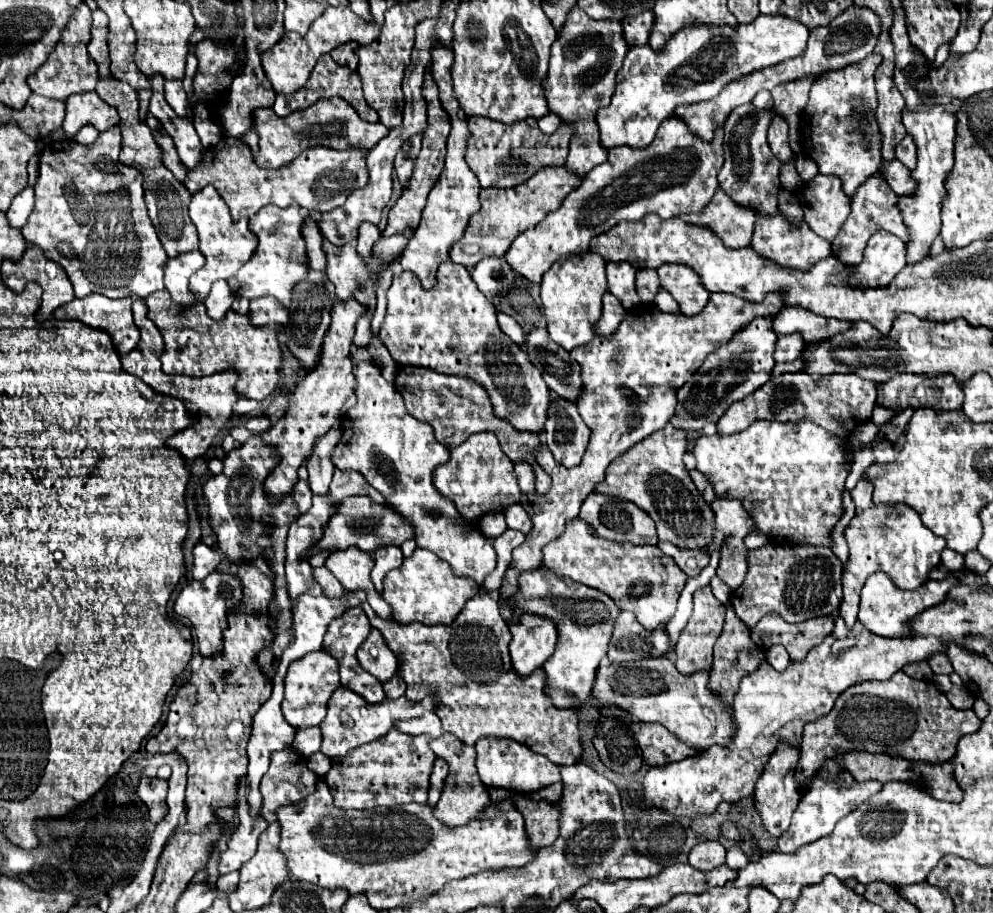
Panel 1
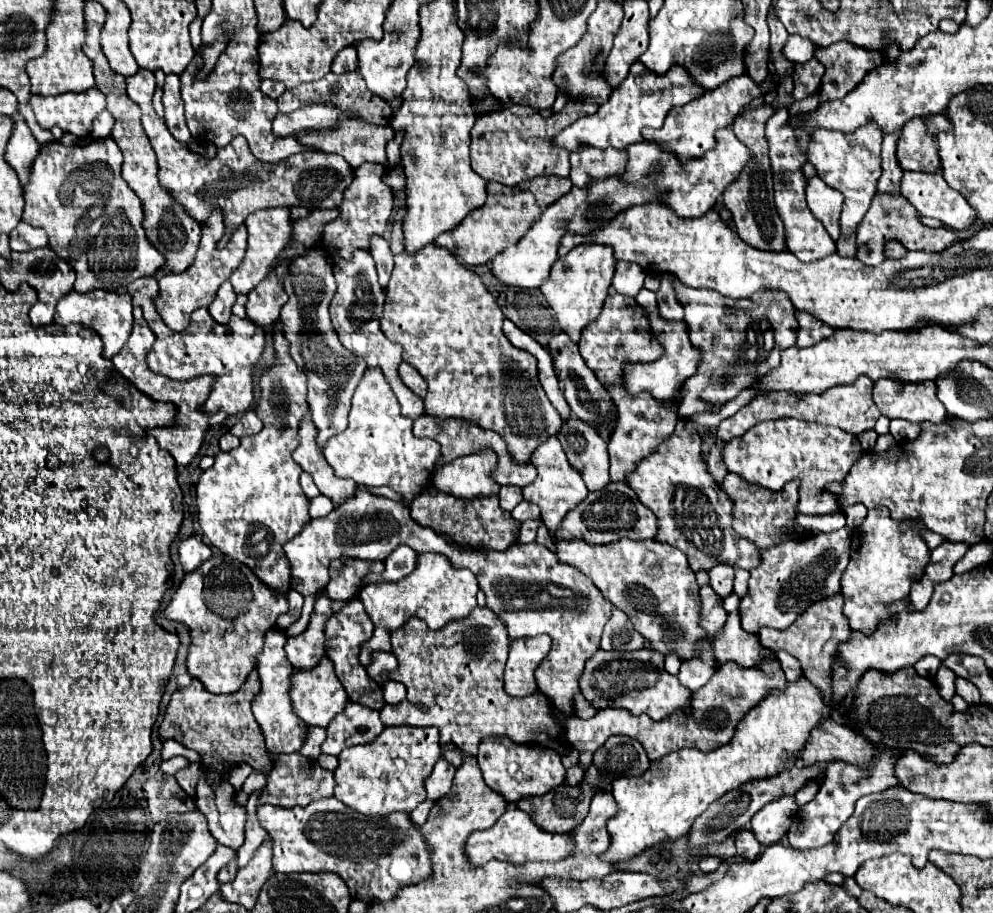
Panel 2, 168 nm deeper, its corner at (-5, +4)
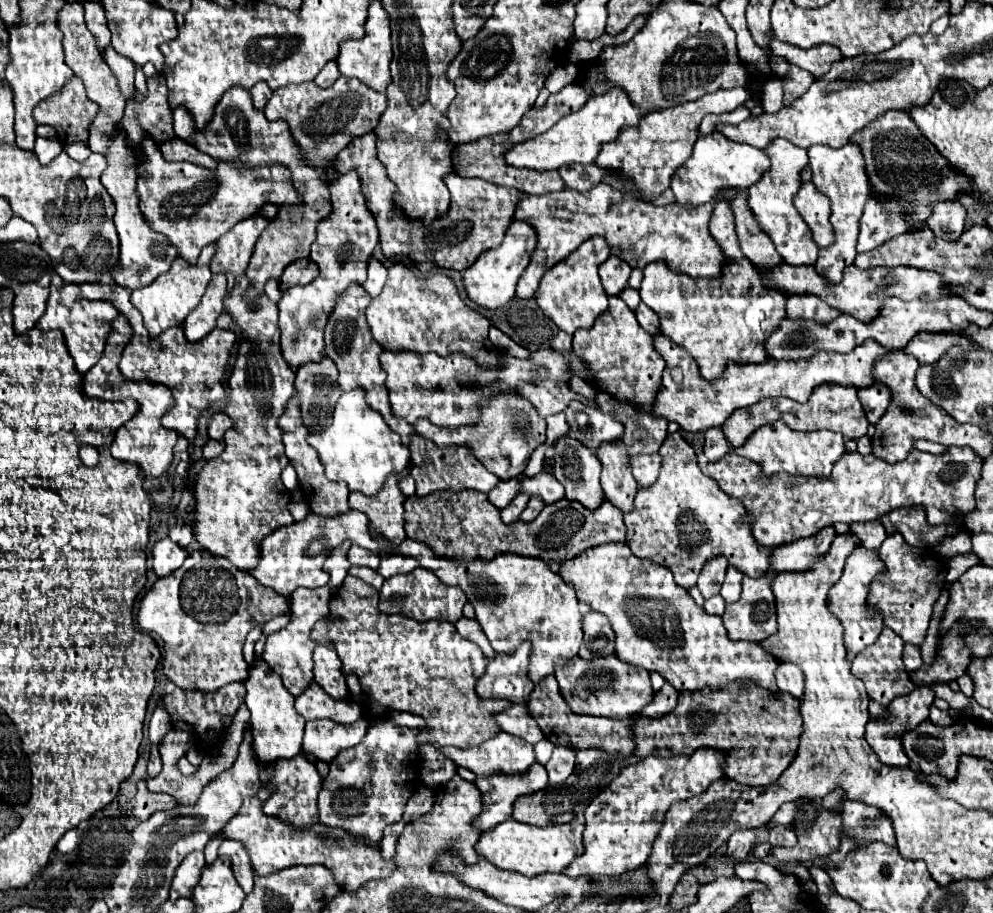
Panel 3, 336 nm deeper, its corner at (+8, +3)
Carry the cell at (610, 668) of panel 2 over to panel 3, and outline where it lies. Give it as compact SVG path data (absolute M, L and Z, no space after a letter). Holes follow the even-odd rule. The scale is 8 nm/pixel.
M576 656L570 664L556 666L554 676L558 680L562 698L574 714L630 718L636 716L646 704L650 704L650 698L654 696L648 672L642 672L642 668L630 668L630 664L622 664L622 660L616 656L596 660L582 660Z

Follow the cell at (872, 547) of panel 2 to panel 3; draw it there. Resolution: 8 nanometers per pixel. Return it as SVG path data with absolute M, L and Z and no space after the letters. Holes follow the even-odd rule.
M858 546L848 556L842 578L828 592L828 608L842 622L842 626L844 626L844 646L846 646L846 652L852 654L852 656L860 654L866 646L874 644L874 640L878 638L878 632L884 628L882 618L866 606L866 596L868 596L868 590L870 590L870 582L874 580L874 576L878 572L882 572L882 560L878 560L876 550L868 552L868 548Z

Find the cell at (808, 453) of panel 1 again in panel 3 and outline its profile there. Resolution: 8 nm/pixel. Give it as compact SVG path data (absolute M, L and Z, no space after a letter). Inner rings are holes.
M766 424L758 428L742 448L732 448L742 456L758 462L766 476L776 472L788 474L830 474L836 460L844 454L844 438L838 432L794 432L786 424Z

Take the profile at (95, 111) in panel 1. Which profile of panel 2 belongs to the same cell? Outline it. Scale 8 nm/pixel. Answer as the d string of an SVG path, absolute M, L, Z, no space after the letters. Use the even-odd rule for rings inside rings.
M101 111L101 113L95 117L95 121L93 121L93 131L91 131L93 139L99 139L99 137L107 137L107 135L111 135L113 123L115 123L115 119L111 117L111 113L109 113L109 111Z

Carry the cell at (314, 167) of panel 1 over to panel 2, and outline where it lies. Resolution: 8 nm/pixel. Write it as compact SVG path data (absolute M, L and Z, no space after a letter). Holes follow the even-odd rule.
M139 69L137 75L127 77L127 95L143 111L143 129L157 153L159 163L159 181L167 187L179 203L183 203L191 217L199 223L207 219L211 207L223 207L225 217L225 235L221 247L233 235L233 231L247 219L247 215L267 209L267 207L307 207L307 209L335 209L343 201L345 189L355 179L355 169L345 163L343 157L323 151L301 151L275 165L259 163L251 155L247 141L235 137L227 147L219 149L213 159L207 159L199 153L193 153L189 147L181 145L167 131L167 125L155 115L151 107L151 97L155 93L155 75L151 71Z

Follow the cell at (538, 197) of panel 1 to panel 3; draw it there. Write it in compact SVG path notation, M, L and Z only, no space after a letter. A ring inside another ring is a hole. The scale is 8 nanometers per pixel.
M368 132L366 136L360 136L358 140L352 140L350 146L346 146L338 160L336 160L336 166L338 172L350 172L350 170L356 170L358 176L360 176L360 182L362 182L362 194L366 198L366 206L368 210L372 212L374 220L376 220L376 226L378 226L378 232L380 232L380 248L384 252L386 258L392 258L392 256L406 256L410 258L416 266L420 264L428 264L432 268L452 268L452 270L466 270L482 252L490 250L490 248L496 248L498 244L502 244L504 240L504 234L506 234L506 228L512 224L512 216L514 216L514 204L518 200L518 194L522 196L522 192L514 192L514 188L502 188L502 186L496 186L496 184L486 184L486 180L478 180L478 178L462 178L458 176L456 172L450 172L444 176L444 184L450 192L450 208L446 214L438 216L434 222L430 224L420 224L418 220L410 220L400 206L396 206L396 200L394 200L394 182L388 178L386 174L386 168L377 158L376 150L377 136L374 132Z

